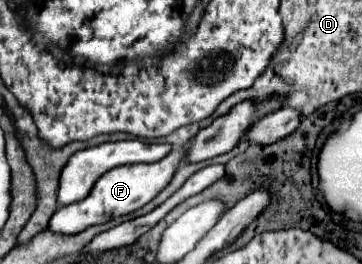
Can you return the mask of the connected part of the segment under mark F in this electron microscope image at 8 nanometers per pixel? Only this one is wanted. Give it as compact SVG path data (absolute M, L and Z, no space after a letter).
M188 145L172 149L162 161L156 163L142 163L142 165L124 165L124 167L116 167L108 173L104 173L96 185L92 187L92 191L88 193L86 199L70 203L60 207L54 217L50 219L48 229L54 233L64 233L64 235L74 235L84 231L90 225L98 225L98 223L108 223L114 217L122 217L128 213L134 213L136 209L140 209L142 205L146 205L148 201L152 201L174 177L174 173L178 171L178 167L184 161L184 155L188 151Z

